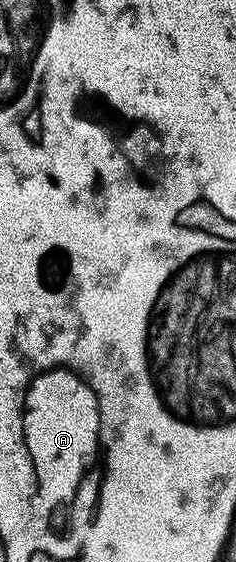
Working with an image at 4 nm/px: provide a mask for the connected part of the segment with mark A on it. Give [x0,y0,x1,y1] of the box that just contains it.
[25,371,99,508]

